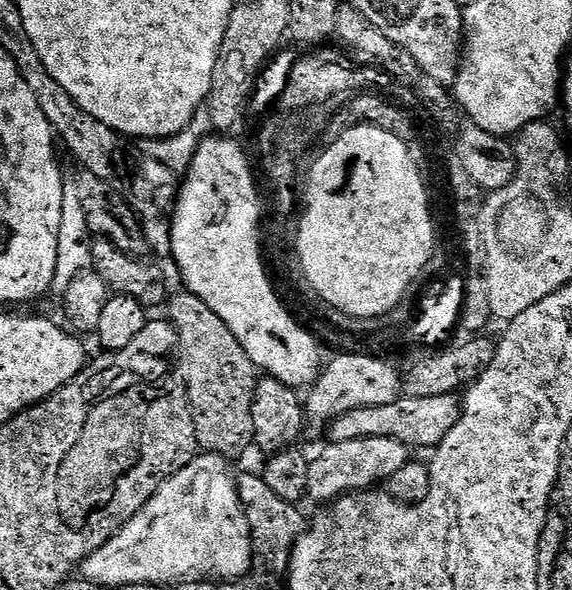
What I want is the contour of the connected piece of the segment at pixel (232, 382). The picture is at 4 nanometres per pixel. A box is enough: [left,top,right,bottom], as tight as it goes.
[168,290,260,458]

